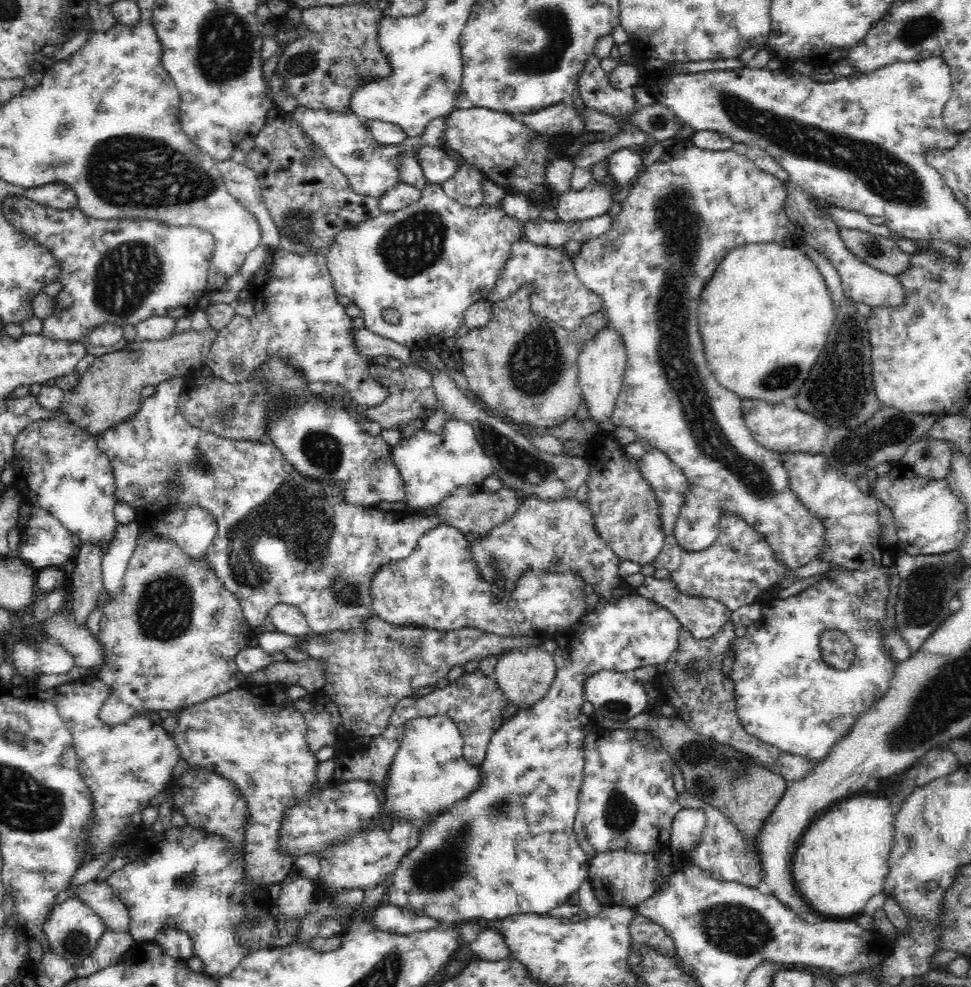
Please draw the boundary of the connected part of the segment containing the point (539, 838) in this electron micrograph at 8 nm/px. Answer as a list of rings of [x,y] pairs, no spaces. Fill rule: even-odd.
[[[630,592],[630,594],[626,594],[625,596],[621,595],[618,600],[600,600],[599,603],[594,607],[592,611],[589,613],[586,613],[580,620],[576,621],[574,625],[570,626],[568,628],[568,633],[566,634],[566,637],[563,639],[558,638],[556,640],[557,642],[557,650],[556,654],[554,655],[554,661],[557,668],[556,676],[554,683],[551,685],[551,688],[549,689],[549,692],[544,696],[542,699],[538,700],[538,702],[532,704],[532,706],[528,706],[528,708],[524,710],[519,710],[515,714],[509,713],[504,721],[502,723],[502,726],[498,728],[498,730],[491,736],[489,745],[488,745],[488,752],[486,752],[486,759],[480,763],[478,766],[480,768],[480,786],[477,788],[476,791],[471,792],[464,800],[462,801],[456,801],[449,809],[444,811],[441,815],[438,815],[437,817],[434,817],[432,819],[429,819],[424,826],[421,828],[421,835],[418,841],[418,844],[416,845],[416,848],[413,848],[410,852],[406,853],[406,856],[404,856],[403,859],[401,859],[400,864],[398,865],[398,868],[394,870],[393,874],[390,876],[388,888],[386,889],[386,895],[385,895],[385,902],[390,905],[398,906],[400,908],[406,908],[407,910],[414,911],[418,916],[428,916],[430,918],[442,921],[443,923],[456,923],[460,924],[464,921],[470,921],[470,920],[486,920],[488,923],[497,921],[498,919],[505,919],[506,917],[515,915],[515,914],[547,914],[552,910],[552,908],[556,908],[557,906],[562,906],[562,904],[569,903],[570,896],[573,892],[577,892],[580,888],[580,885],[584,880],[589,878],[589,856],[580,848],[580,845],[578,844],[576,835],[573,831],[573,826],[575,823],[575,818],[578,812],[578,794],[580,792],[580,788],[582,788],[582,780],[584,780],[584,766],[585,766],[585,742],[588,741],[592,736],[596,733],[597,730],[597,724],[593,720],[594,715],[584,715],[581,711],[581,705],[585,701],[584,697],[584,682],[586,682],[586,678],[590,676],[591,674],[594,674],[596,672],[600,671],[614,671],[614,672],[623,672],[631,675],[633,670],[636,670],[636,668],[642,668],[642,666],[658,666],[665,664],[674,654],[674,652],[679,648],[679,635],[681,632],[681,625],[679,624],[678,620],[672,615],[672,613],[667,609],[664,608],[662,605],[658,604],[657,602],[654,602],[653,600],[648,600],[645,596],[640,596],[637,592]]]

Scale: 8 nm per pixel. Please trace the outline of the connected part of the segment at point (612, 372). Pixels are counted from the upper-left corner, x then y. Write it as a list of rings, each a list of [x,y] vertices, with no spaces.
[[[607,326],[599,330],[580,352],[577,360],[579,370],[579,383],[583,399],[590,412],[590,417],[596,421],[600,431],[612,433],[618,427],[612,424],[612,412],[617,403],[622,388],[623,372],[626,370],[626,345],[622,337],[612,327]]]

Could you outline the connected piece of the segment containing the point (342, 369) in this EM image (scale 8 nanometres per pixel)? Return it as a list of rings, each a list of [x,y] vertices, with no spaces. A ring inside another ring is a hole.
[[[279,247],[271,248],[266,256],[266,262],[256,272],[246,289],[250,293],[255,315],[247,318],[235,313],[232,320],[218,331],[216,340],[212,343],[205,366],[213,371],[213,376],[230,384],[246,381],[257,368],[263,367],[264,361],[270,355],[280,355],[286,363],[298,369],[298,375],[306,379],[312,386],[319,387],[323,383],[336,383],[352,396],[359,406],[374,408],[382,404],[388,396],[388,389],[376,382],[369,373],[366,359],[358,354],[353,343],[353,332],[356,330],[352,318],[346,315],[346,306],[338,302],[338,294],[333,289],[326,254],[321,252],[286,252]]]

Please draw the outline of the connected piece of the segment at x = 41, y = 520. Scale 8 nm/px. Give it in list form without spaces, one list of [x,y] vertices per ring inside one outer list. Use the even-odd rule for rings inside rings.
[[[32,505],[28,524],[20,534],[19,556],[38,571],[61,567],[75,557],[72,533],[43,508]]]

